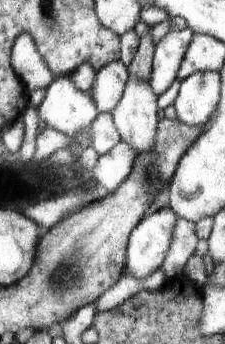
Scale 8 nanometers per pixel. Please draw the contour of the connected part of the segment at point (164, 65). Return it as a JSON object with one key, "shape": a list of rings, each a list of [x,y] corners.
{"shape":[[[185,28],[168,32],[154,47],[152,70],[149,76],[150,86],[161,95],[171,87],[178,75],[178,69],[185,59],[186,49],[194,37],[194,30]]]}

